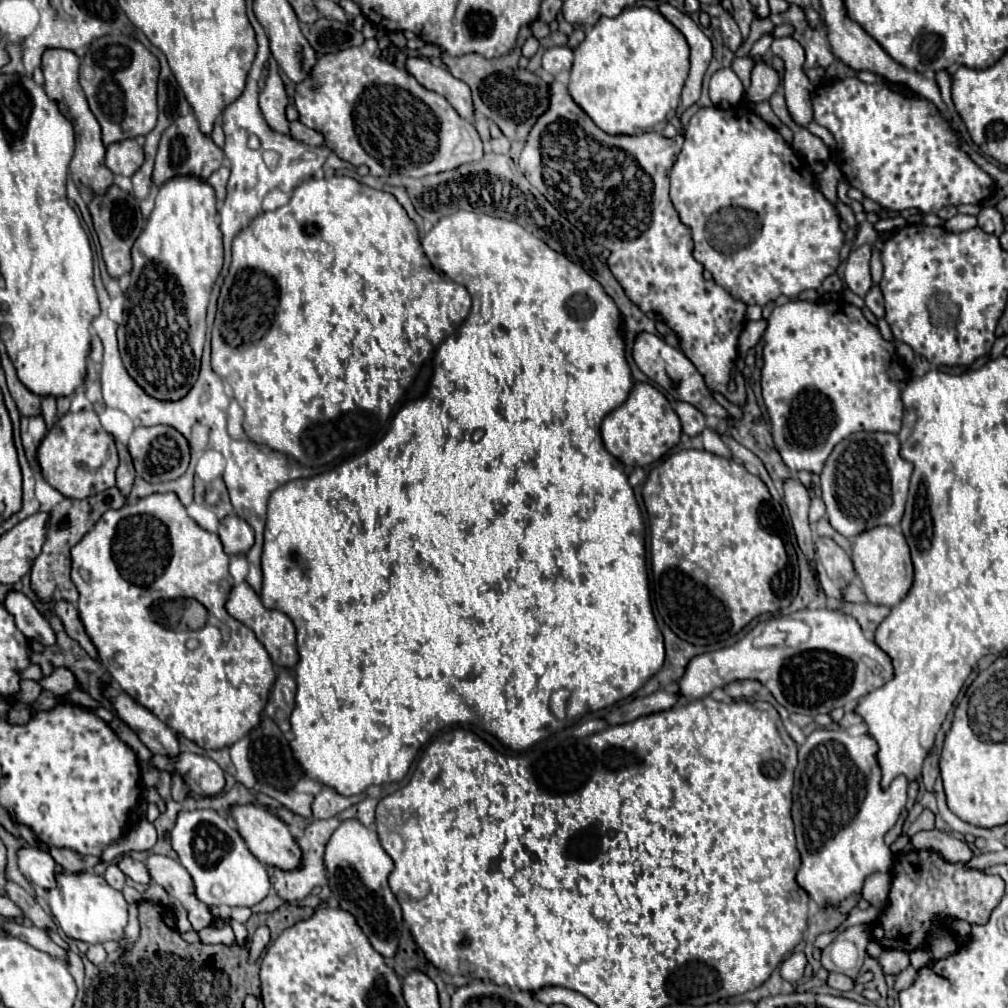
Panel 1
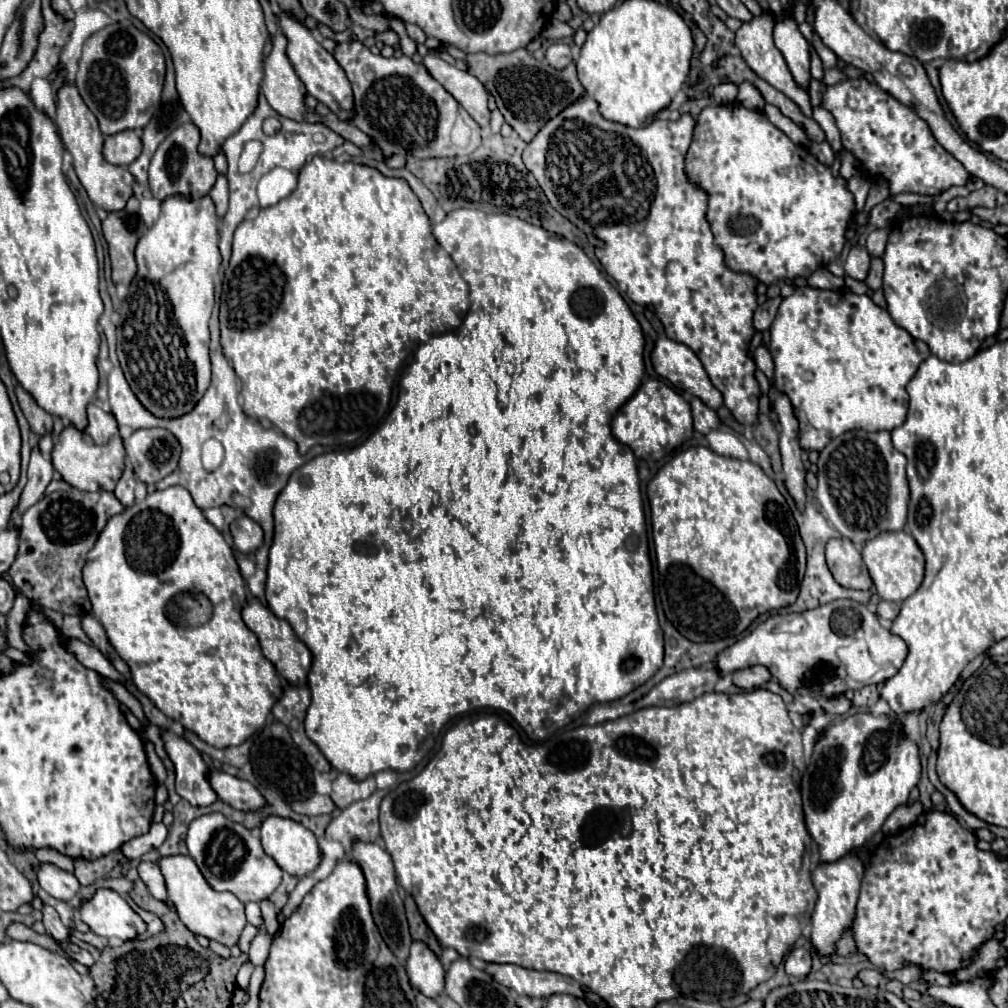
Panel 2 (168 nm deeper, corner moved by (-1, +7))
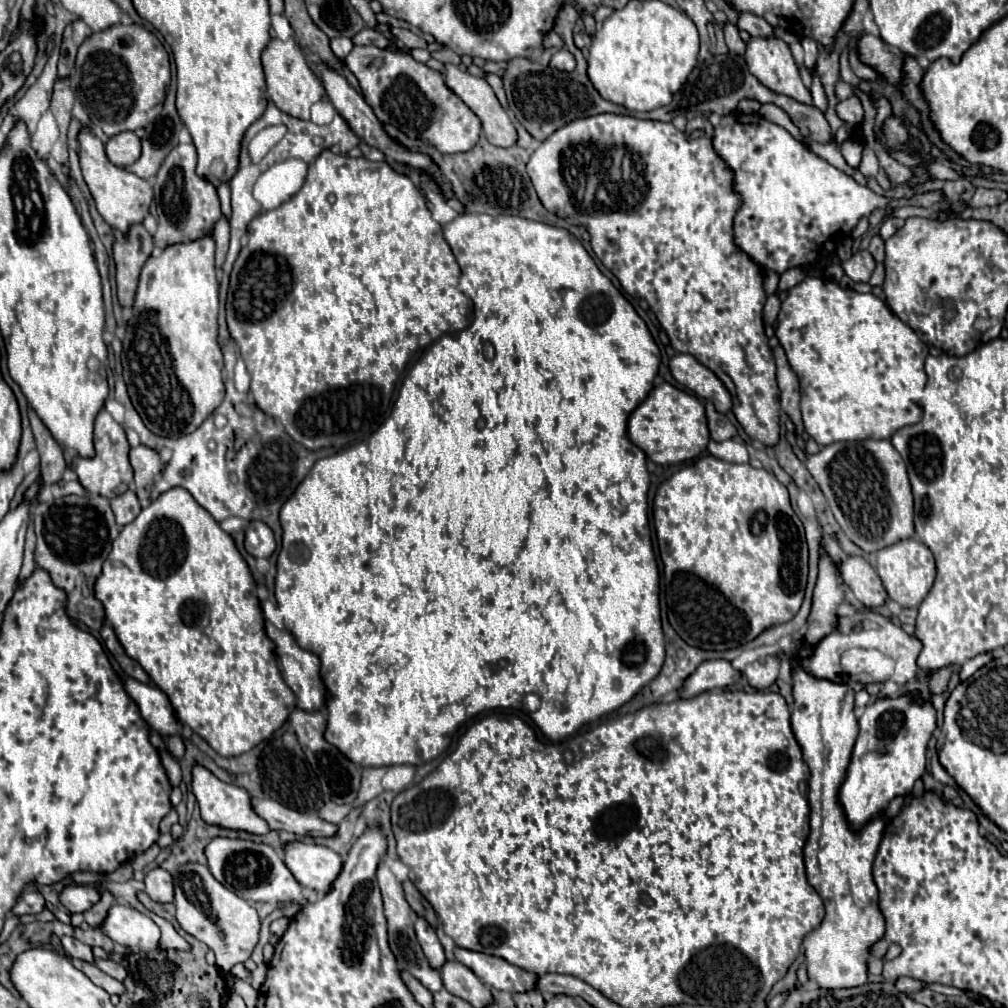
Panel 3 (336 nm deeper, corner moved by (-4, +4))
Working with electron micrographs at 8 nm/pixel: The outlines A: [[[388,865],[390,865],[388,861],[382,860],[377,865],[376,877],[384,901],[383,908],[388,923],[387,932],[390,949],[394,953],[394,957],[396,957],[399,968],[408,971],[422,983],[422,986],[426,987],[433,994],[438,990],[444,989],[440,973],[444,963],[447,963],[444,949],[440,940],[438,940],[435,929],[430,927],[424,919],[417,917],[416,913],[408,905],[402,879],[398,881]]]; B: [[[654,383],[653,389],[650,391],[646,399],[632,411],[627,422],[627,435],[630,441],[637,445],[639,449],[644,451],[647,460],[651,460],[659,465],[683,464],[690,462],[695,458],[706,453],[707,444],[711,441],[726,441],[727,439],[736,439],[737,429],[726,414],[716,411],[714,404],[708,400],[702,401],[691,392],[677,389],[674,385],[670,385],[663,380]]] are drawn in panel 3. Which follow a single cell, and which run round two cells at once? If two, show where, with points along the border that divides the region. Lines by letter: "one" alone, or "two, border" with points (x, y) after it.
A: two, border (418, 917), (413, 925), (417, 943), (429, 965), (439, 971)
B: two, border (704, 401), (706, 425), (711, 439)

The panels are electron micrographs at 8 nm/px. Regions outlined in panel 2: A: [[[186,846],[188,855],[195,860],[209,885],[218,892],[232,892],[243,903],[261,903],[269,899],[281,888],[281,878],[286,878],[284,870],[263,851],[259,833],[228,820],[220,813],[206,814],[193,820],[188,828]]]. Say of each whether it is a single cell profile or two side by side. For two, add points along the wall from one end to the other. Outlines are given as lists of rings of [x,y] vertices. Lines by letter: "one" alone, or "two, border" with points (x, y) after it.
A: one

